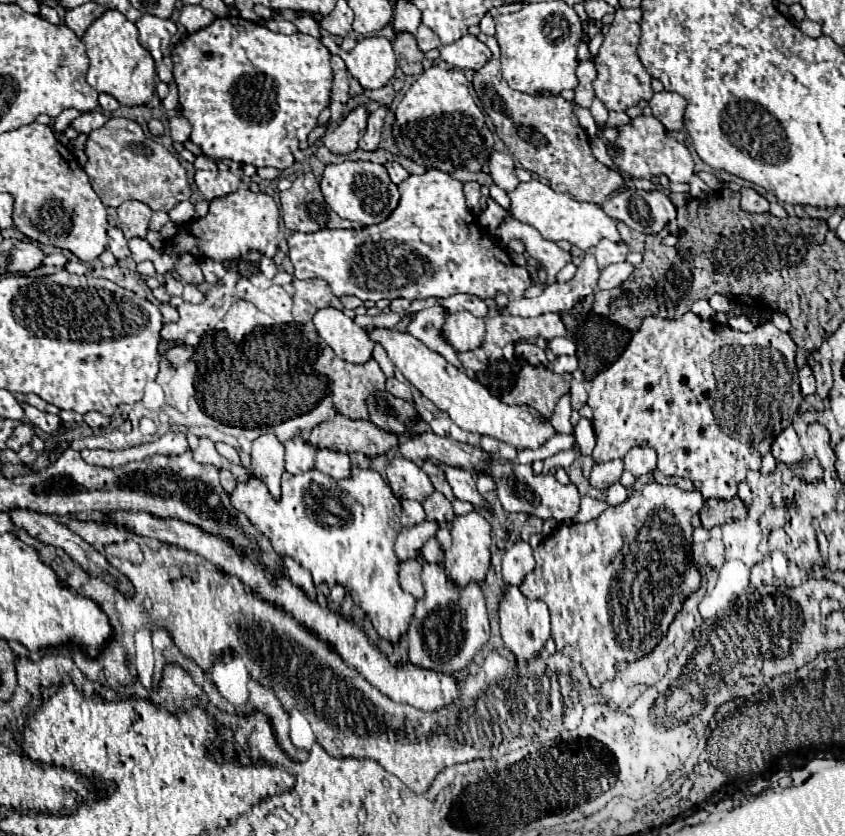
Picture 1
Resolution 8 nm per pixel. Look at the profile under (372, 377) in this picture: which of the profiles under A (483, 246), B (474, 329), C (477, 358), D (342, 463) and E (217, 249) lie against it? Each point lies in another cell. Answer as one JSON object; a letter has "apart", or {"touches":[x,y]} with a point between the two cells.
{"A":"apart","B":"apart","C":"apart","D":"apart","E":"apart"}

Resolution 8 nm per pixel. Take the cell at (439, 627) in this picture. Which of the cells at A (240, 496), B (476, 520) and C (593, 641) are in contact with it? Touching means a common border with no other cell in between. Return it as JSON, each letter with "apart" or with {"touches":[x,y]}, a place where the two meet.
{"A":{"touches":[411,618]},"B":{"touches":[449,576]},"C":"apart"}

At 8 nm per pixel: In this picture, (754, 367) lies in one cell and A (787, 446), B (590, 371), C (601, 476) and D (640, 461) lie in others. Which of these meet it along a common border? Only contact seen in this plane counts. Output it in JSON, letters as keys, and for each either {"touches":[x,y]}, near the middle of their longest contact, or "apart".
{"A":{"touches":[778,435]},"B":{"touches":[615,360]},"C":{"touches":[609,461]},"D":{"touches":[657,454]}}

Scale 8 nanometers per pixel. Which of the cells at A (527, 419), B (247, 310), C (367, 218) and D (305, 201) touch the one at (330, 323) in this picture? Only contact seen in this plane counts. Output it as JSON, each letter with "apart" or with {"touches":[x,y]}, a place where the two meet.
{"A":{"touches":[370,337]},"B":"apart","C":"apart","D":"apart"}

